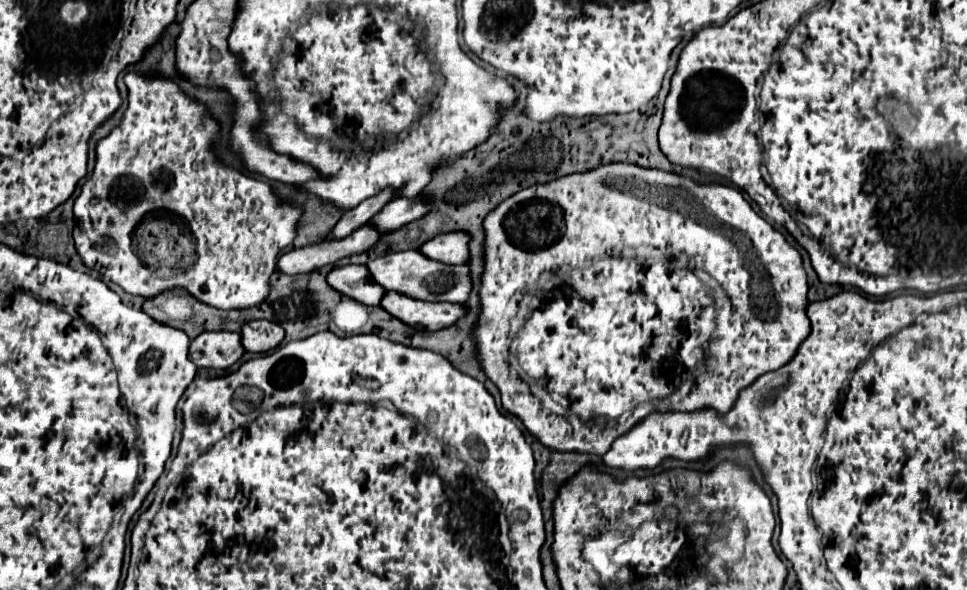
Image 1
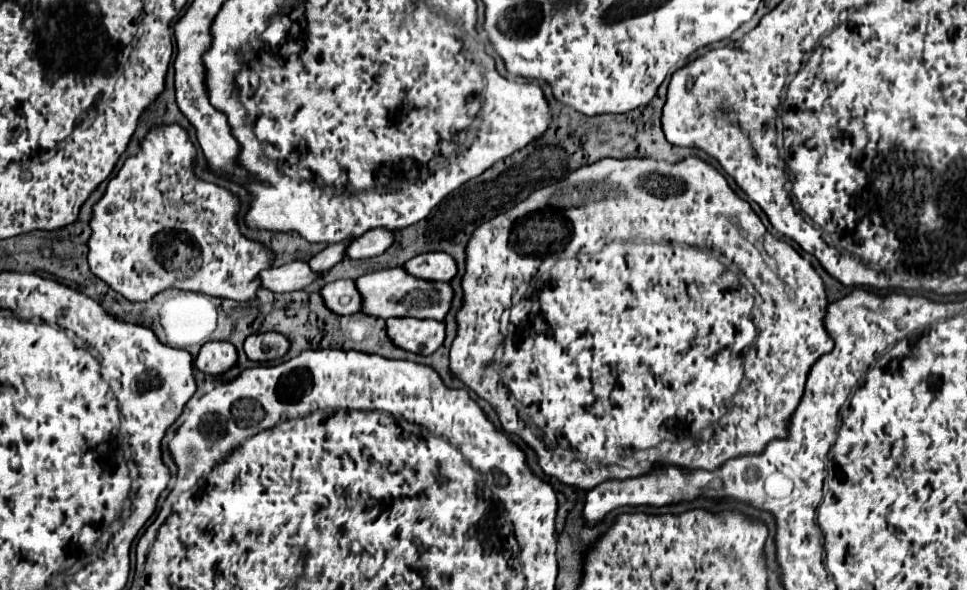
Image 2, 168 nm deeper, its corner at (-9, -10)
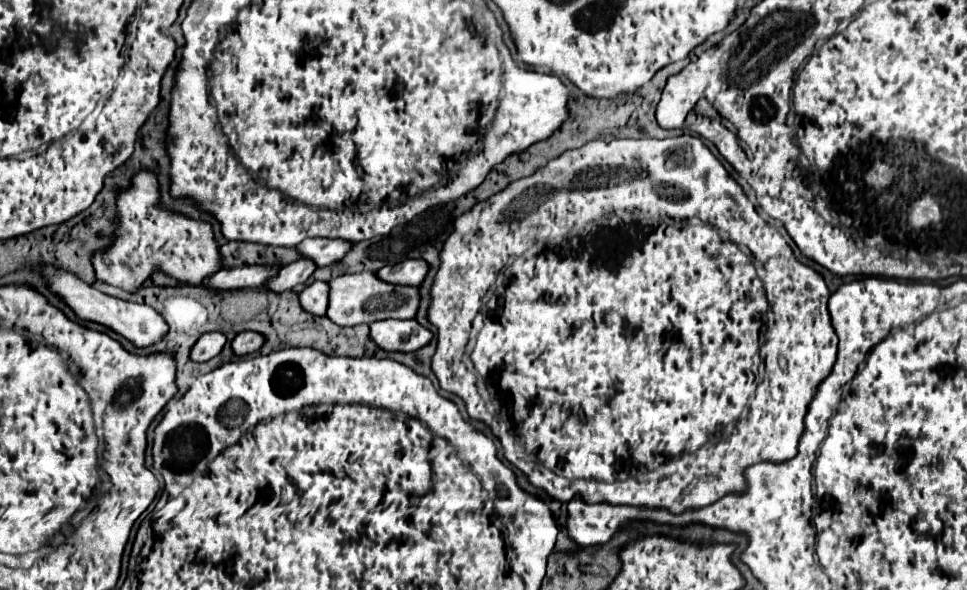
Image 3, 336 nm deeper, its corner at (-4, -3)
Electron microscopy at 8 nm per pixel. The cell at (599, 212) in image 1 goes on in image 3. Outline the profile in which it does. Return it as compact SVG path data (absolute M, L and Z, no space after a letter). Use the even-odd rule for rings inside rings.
M682 134L682 136L678 136L678 138L666 138L666 140L612 140L612 142L604 142L604 140L594 140L594 142L588 142L588 144L584 144L584 146L582 146L582 148L576 148L576 150L568 150L568 152L564 152L564 154L562 154L562 156L558 156L558 158L554 158L554 160L550 160L550 162L548 162L548 166L544 166L544 168L540 168L540 170L536 170L536 172L534 172L534 174L532 174L532 176L528 176L528 178L520 178L520 180L516 180L516 182L512 182L512 184L510 184L510 186L508 186L508 188L504 188L504 190L502 190L502 192L498 192L498 194L494 194L494 196L492 196L492 198L488 198L488 200L486 200L486 202L484 202L484 204L476 204L476 206L474 206L474 208L472 208L472 210L470 210L470 212L466 212L466 214L464 214L464 216L460 216L460 218L456 218L456 222L454 222L454 232L452 232L452 234L450 234L450 236L448 236L448 240L446 240L446 244L444 244L444 250L442 250L442 254L440 254L440 258L442 258L442 264L440 264L440 270L438 270L438 274L436 274L436 278L434 278L434 286L432 286L432 304L430 304L430 310L428 310L428 318L430 318L430 322L432 322L432 324L434 324L434 326L436 326L436 328L438 328L438 346L436 346L436 354L434 354L434 358L432 358L432 370L434 370L434 374L436 374L436 376L438 376L438 380L440 380L440 386L442 386L442 390L446 390L446 392L454 392L454 394L458 394L458 396L460 396L460 398L462 398L462 400L464 400L464 402L466 402L466 408L468 408L468 414L470 414L470 418L474 418L474 420L484 420L484 422L486 422L486 424L488 424L488 426L490 426L490 428L492 428L492 432L494 432L494 434L496 434L496 436L498 436L498 438L500 438L500 442L502 442L502 446L504 446L504 456L506 456L506 458L508 458L508 462L510 462L510 464L514 464L514 466L516 466L516 468L518 468L518 470L522 470L522 472L524 472L524 474L528 474L528 478L530 478L530 482L532 482L532 484L534 484L534 486L538 486L538 488L544 488L544 490L546 490L546 492L548 492L548 494L550 494L550 496L552 496L552 498L556 498L556 500L562 500L562 502L568 502L568 500L572 500L572 498L574 498L574 496L578 496L578 494L580 494L580 496L582 496L582 498L584 498L584 500L586 500L586 502L610 502L610 504L636 504L636 506L652 506L652 508L660 508L660 506L664 506L664 508L668 508L668 510L670 510L670 512L676 512L676 514L678 514L678 512L684 512L684 510L686 510L686 508L700 508L700 506L708 506L708 504L712 504L712 502L716 502L716 500L718 500L718 498L722 498L722 496L724 496L724 494L730 494L730 492L742 492L742 490L744 490L744 476L742 476L742 472L744 472L744 468L746 468L746 466L750 466L750 464L756 464L756 462L762 462L762 460L770 460L770 462L784 462L784 460L790 460L790 458L794 458L794 456L796 456L796 452L798 452L798 450L796 450L796 448L798 448L798 438L800 438L800 434L802 434L802 430L804 430L804 416L806 416L806 410L808 410L808 404L810 404L810 400L812 400L812 396L814 396L814 390L816 390L816 386L818 386L818 384L820 384L820 382L822 382L822 380L824 380L824 378L826 378L826 376L828 376L828 372L830 372L830 370L832 370L832 364L834 364L834 362L836 362L836 346L838 346L838 338L836 338L836 332L834 332L834 330L832 330L832 320L830 320L830 312L828 312L828 298L830 298L830 292L828 292L828 288L826 288L826 284L824 284L824 278L822 278L822 276L820 276L820 274L818 274L818 272L816 272L816 270L812 270L812 268L808 268L808 266L804 266L804 264L800 264L800 262L798 262L798 260L796 260L796 256L794 256L794 252L792 252L792 248L790 248L790 246L788 246L788 242L786 242L786 240L784 240L784 238L782 238L782 236L780 236L780 232L778 232L778 230L772 230L772 226L770 226L770 224L768 224L768 222L766 222L766 220L762 220L762 218L760 218L760 216L758 216L758 212L756 212L756 208L754 208L754 206L752 206L752 202L750 202L750 200L748 200L748 198L746 198L746 194L744 194L744 192L742 192L742 188L740 188L740 186L738 186L738 184L736 184L736 182L734 182L734 180L732 180L732 178L730 178L730 174L728 174L728 172L726 172L726 168L724 168L724 166L722 166L722 164L720 164L720 162L718 162L718 158L716 158L716 156L714 156L714 154L712 154L712 152L710 152L710 150L708 150L708 148L706 148L706 146L704 146L704 144L702 144L702 142L700 142L700 140L698 140L698 138L696 138L696 136L690 136L690 134ZM606 208L624 208L624 210L606 210ZM598 210L606 210L606 214L598 214ZM644 210L664 210L664 212L696 212L696 216L698 216L698 218L700 218L700 220L702 220L702 224L698 224L698 222L692 222L692 220L684 220L684 222L672 222L672 218L664 218L664 214L644 214ZM570 214L584 214L584 216L586 216L586 218L584 218L584 220L588 220L588 222L582 222L582 224L586 224L586 226L578 226L578 228L574 228L574 230L572 230L572 226L570 226ZM590 220L592 220L592 222L590 222ZM704 222L708 222L708 224L712 224L712 226L708 226L708 224L704 224ZM564 230L572 230L572 232L570 232L570 234L568 234L568 240L564 240ZM540 238L544 238L544 240L542 240L542 242L538 242L538 244L536 244L536 240L540 240ZM528 248L530 248L530 250L528 250ZM746 250L750 250L750 254L752 254L752 256L754 256L754 260L758 260L758 262L760 262L760 264L762 264L762 266L764 266L764 270L766 270L766 278L764 278L764 280L760 280L760 278L758 278L758 276L756 276L756 268L754 268L754 264L752 264L752 258L750 258L750 256L748 256L748 252L746 252ZM498 280L502 280L502 282L498 282ZM762 282L764 282L764 284L766 284L766 286L764 286L764 284L762 284ZM698 284L702 284L702 308L696 308L696 300L698 300ZM488 290L492 290L492 296L490 296L490 300L488 300L488 304L486 304L486 308L488 308L488 312L486 312L486 316L484 316L484 328L482 328L482 330L480 330L480 332L478 332L478 336L476 336L476 346L474 346L474 352L472 352L472 354L470 354L470 360L472 360L472 362L474 362L474 368L476 368L476 372L478 372L478 374L480 374L480 376L484 376L484 378L486 378L486 380L488 380L488 384L490 384L490 386L492 386L492 388L494 388L494 394L496 394L496 396L498 396L498 400L500 400L500 404L502 404L502 406L504 406L504 410L502 410L502 414L496 414L496 416L498 416L498 420L502 420L502 422L508 422L508 424L510 424L510 426L512 426L512 428L510 428L510 426L508 426L508 424L500 424L500 422L496 422L496 418L492 418L492 414L490 414L490 412L488 412L488 410L486 410L486 408L484 408L484 400L482 400L482 396L480 396L480 392L478 392L478 386L476 386L476 374L474 374L474 372L472 372L472 370L470 370L470 368L468 368L468 360L466 360L466 344L468 344L468 338L470 338L470 332L472 332L472 320L474 320L474 318L476 318L476 314L478 314L478 310L480 310L480 308L482 308L482 304L484 304L484 296L486 296L486 292L488 292ZM764 292L766 292L766 298L768 298L768 300L766 300L766 298L764 298ZM770 298L772 298L772 300L770 300ZM768 304L770 304L770 316L772 316L772 324L770 324L770 326L768 326L768 330L766 330L766 332L762 332L762 338L764 338L764 340L762 340L762 346L760 346L760 328L762 328L762 324L756 324L756 318L758 318L758 314L760 314L760 318L758 318L758 320L762 320L762 316L764 316L764 314L766 314L766 312L768 312ZM592 310L594 310L594 312L592 312ZM758 310L760 310L760 312L758 312ZM622 336L630 336L630 338L628 338L628 340L626 340L626 338L622 338ZM632 336L634 336L634 338L632 338ZM620 338L622 338L622 340L620 340ZM600 342L602 342L602 344L600 344ZM758 352L760 352L760 354L758 354ZM760 356L762 356L762 360L764 360L764 372L762 372L762 368L760 368L760 372L758 372L758 364L760 364ZM616 358L618 358L618 362L620 362L620 366L622 366L622 370L614 370L614 360L616 360ZM756 372L758 372L758 388L756 388L756 380L754 380L754 378L756 378ZM754 390L756 390L756 394L754 394ZM750 394L754 394L754 396L752 396L752 398L750 398L750 404L748 404L748 414L746 414L746 416L744 416L744 418L740 418L740 414L742 414L742 410L744 410L744 406L746 406L746 402L748 402L748 396L750 396ZM608 400L610 400L610 402L608 402ZM739 420L740 420L740 422L738 422L738 421L739 421ZM728 423L729 423L729 424L735 424L735 423L736 423L736 426L732 426L732 430L724 430L724 434L716 434L716 438L714 438L714 437L713 437L713 436L714 436L714 435L715 435L715 432L716 432L716 429L717 429L717 427L718 427L718 426L724 426L724 425L726 425L726 424L728 424ZM516 434L518 434L518 436L520 436L520 438L518 438L518 436L516 436ZM706 441L708 441L708 442L706 442ZM702 442L704 442L704 446L700 446L700 444L702 444ZM522 444L524 444L524 446L526 446L526 448L524 448L524 446L522 446ZM698 446L700 446L700 450L696 450L696 448L698 448ZM684 450L686 450L686 452L692 452L692 450L694 450L694 452L692 452L692 454L682 454L682 452L684 452ZM528 454L530 454L530 458L532 458L532 460L536 460L536 462L532 462L532 460L530 460L530 458L528 458ZM676 454L680 454L680 456L678 456L678 458L670 458L670 456L676 456ZM666 458L668 458L668 462L666 462L666 464L664 464L664 466L656 466L656 464L662 464L662 462L664 462L664 460L666 460ZM713 462L720 462L720 464L719 464L719 465L720 465L720 466L718 466L718 464L717 464L717 466L715 466L715 463L713 463ZM540 464L544 464L544 466L546 466L546 468L544 468L544 466L540 466ZM654 466L656 466L656 470L648 470L648 468L654 468ZM704 467L705 467L705 468L706 468L706 469L707 469L707 470L704 470ZM548 468L550 468L550 470L548 470ZM644 468L646 468L646 470L648 470L648 472L644 472ZM634 470L636 470L636 472L644 472L644 474L640 474L640 478L626 478L626 474L630 474L630 472L634 472ZM552 472L554 472L554 474L552 474ZM622 472L624 472L624 482L590 482L590 486L586 486L586 484L584 484L584 486L576 486L576 482L568 482L568 480L576 480L576 478L584 478L584 480L590 480L590 478L596 478L596 480L612 480L612 478L616 478L616 476L622 476ZM558 474L562 474L562 476L564 476L564 478L568 478L568 480L564 480L564 478L560 478L560 476L558 476Z

